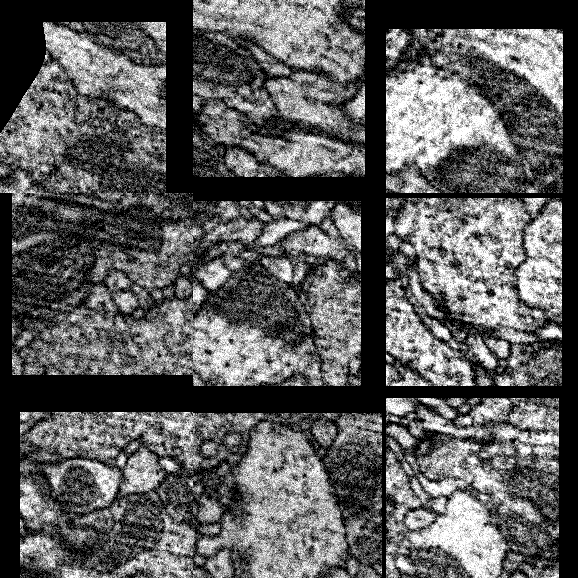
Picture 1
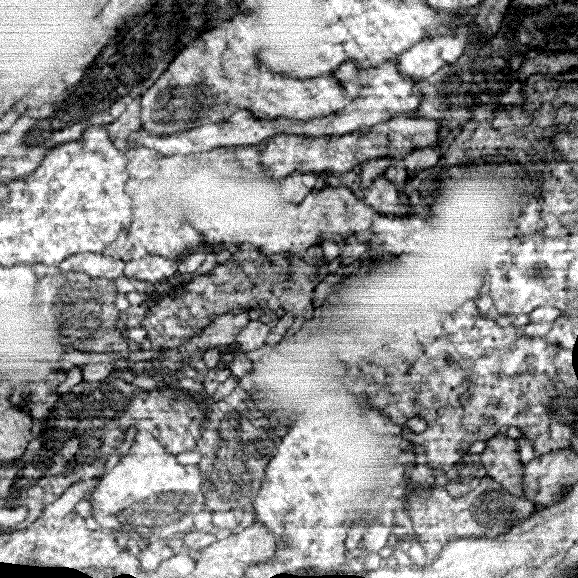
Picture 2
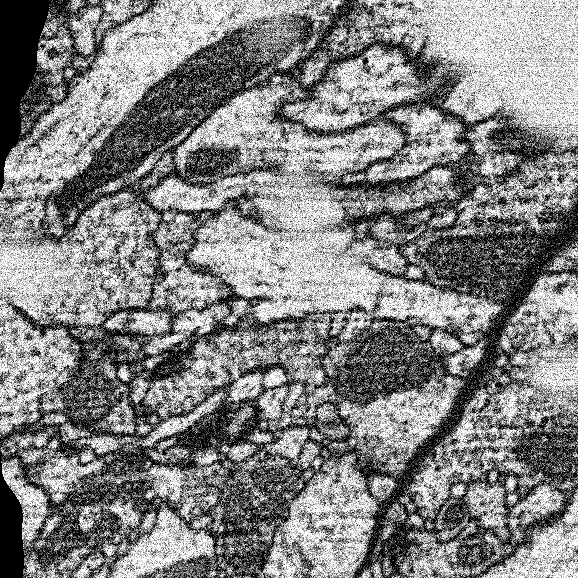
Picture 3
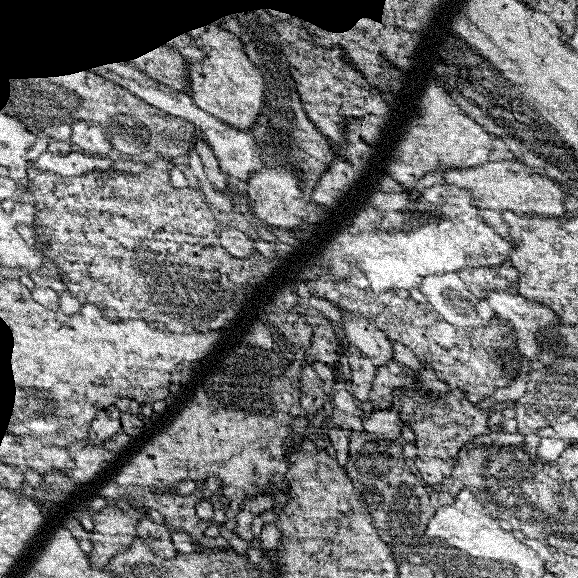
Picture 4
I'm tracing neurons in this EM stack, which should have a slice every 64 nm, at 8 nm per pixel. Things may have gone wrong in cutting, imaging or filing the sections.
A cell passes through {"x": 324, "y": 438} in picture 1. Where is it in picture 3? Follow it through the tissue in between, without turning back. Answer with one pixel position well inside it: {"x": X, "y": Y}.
{"x": 310, "y": 451}

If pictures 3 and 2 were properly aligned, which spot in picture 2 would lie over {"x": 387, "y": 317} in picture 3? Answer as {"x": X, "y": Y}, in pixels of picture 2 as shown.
{"x": 377, "y": 249}

